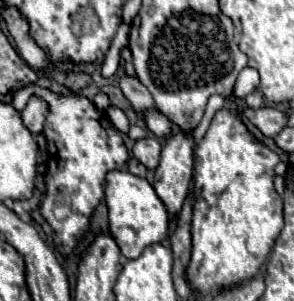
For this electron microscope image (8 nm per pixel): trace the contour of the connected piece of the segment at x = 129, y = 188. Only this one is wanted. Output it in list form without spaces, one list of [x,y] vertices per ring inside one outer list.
[[[128,170],[108,172],[104,200],[108,206],[110,234],[126,258],[138,258],[146,246],[166,240],[170,218],[168,218],[166,206],[156,196],[152,184],[146,178],[138,178],[138,176],[130,174]]]

